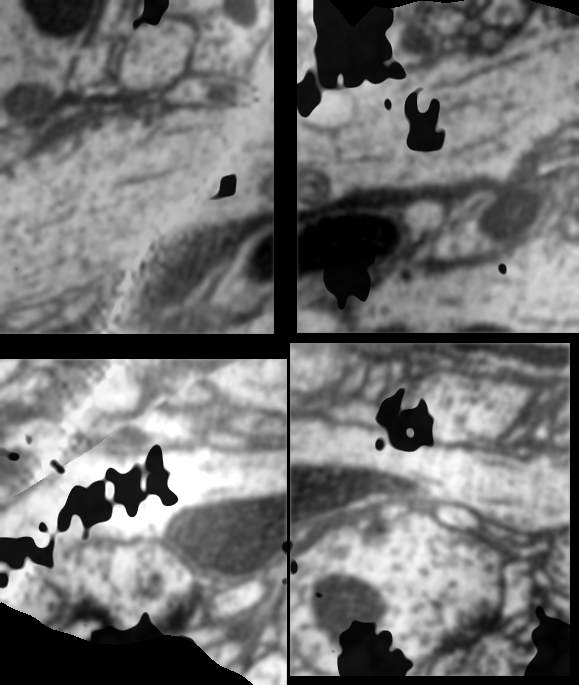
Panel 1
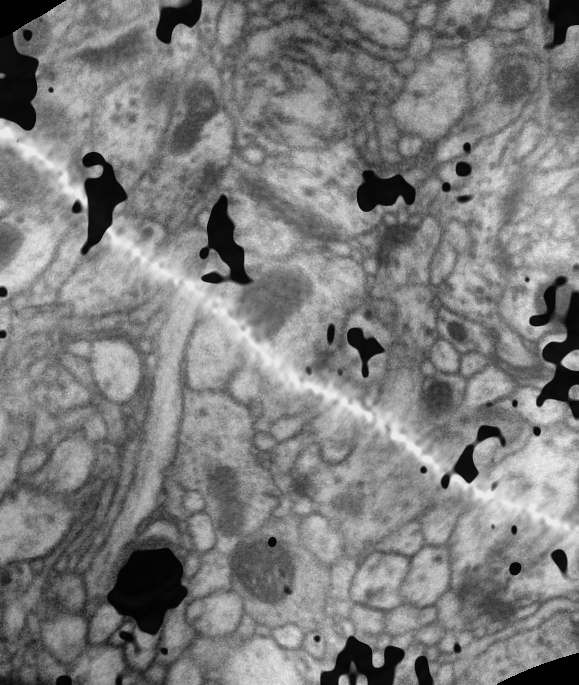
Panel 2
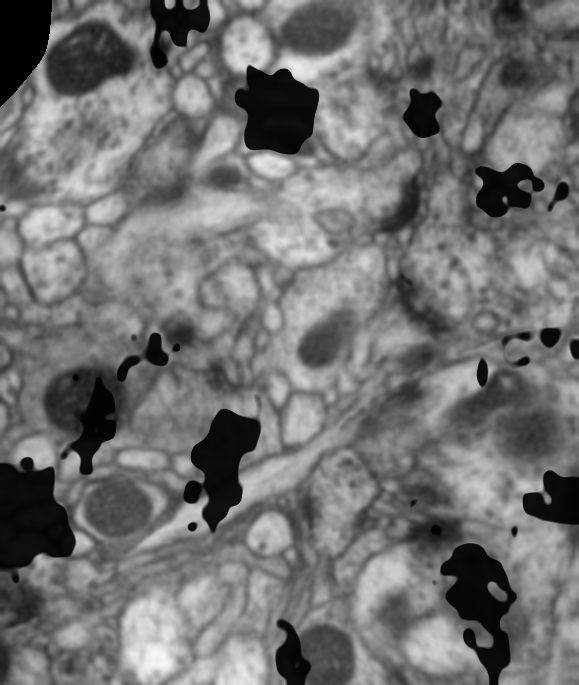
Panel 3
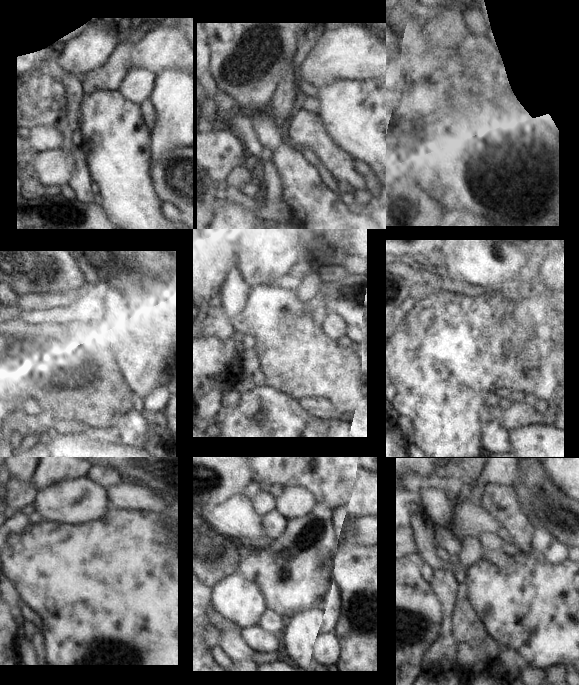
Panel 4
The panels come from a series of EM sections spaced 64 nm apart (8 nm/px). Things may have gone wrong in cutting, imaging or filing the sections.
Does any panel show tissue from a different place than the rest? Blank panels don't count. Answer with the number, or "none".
1

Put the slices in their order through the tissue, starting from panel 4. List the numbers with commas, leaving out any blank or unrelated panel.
4, 3, 2

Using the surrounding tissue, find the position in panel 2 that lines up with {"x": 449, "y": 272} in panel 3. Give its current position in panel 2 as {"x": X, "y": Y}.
{"x": 322, "y": 187}

